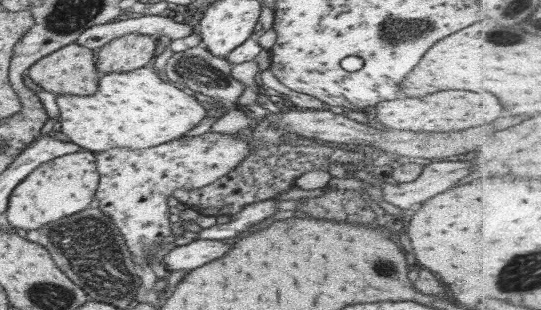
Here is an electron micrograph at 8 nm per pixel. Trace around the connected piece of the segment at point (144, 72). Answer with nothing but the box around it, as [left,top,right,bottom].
[55,66,206,153]

